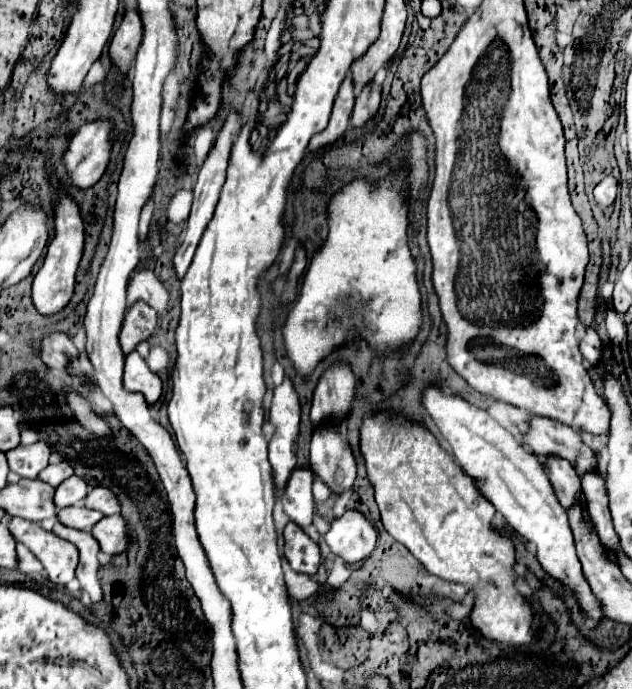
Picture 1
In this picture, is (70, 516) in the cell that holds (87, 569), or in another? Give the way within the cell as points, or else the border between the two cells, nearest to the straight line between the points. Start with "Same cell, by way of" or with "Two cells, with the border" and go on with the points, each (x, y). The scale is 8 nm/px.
Two cells, with the border (58, 522), (65, 525), (65, 527), (90, 532)

